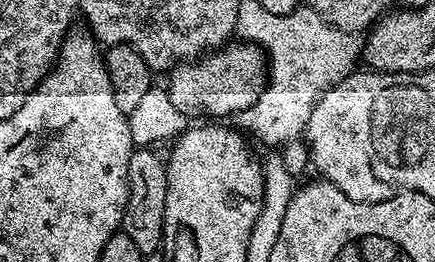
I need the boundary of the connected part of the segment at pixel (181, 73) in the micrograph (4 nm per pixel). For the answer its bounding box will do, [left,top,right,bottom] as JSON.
[165,45,269,121]

